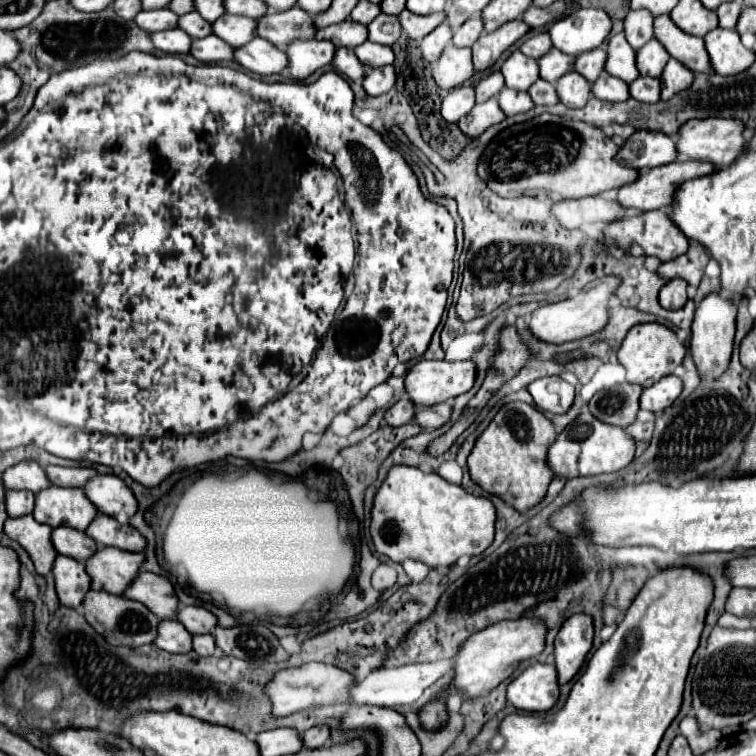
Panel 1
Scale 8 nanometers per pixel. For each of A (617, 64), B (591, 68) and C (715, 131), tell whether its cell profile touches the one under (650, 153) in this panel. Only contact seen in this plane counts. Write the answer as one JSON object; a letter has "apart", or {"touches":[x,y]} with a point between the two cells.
{"A":"apart","B":"apart","C":{"touches":[675,148]}}

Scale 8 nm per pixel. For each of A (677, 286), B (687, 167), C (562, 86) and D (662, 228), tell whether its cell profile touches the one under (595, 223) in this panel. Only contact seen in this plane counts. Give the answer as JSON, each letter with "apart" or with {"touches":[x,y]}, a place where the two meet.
{"A":"apart","B":{"touches":[621,205]},"C":"apart","D":{"touches":[607,224]}}

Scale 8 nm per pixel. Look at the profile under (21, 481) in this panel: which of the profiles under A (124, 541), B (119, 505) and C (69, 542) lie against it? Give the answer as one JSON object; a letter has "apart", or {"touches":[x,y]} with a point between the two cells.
{"A":"apart","B":"apart","C":"apart"}

